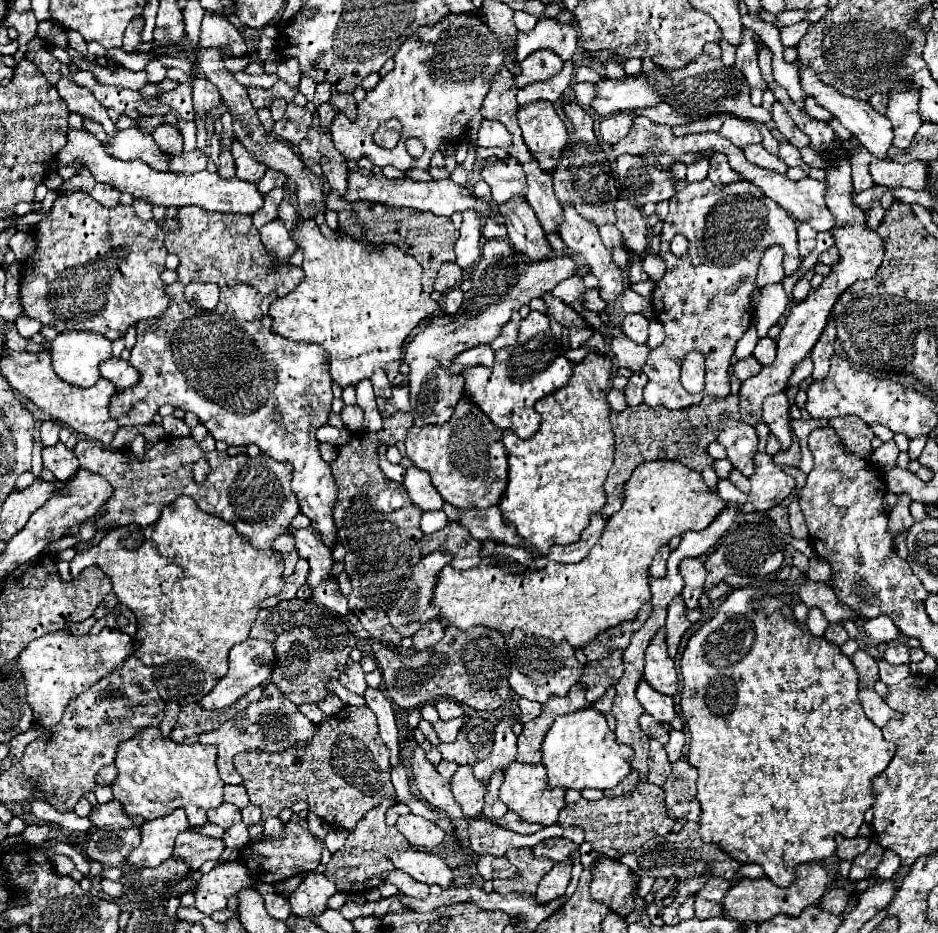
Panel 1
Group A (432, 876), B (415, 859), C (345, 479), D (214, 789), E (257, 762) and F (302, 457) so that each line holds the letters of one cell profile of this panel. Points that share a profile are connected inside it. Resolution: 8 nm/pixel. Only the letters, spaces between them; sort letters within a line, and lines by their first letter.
A B
C
D
E
F

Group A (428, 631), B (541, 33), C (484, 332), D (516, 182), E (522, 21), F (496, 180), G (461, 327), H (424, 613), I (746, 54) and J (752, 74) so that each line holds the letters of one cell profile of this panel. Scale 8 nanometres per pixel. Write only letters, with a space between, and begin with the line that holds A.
A
B
C G
D F
E
H
I J

